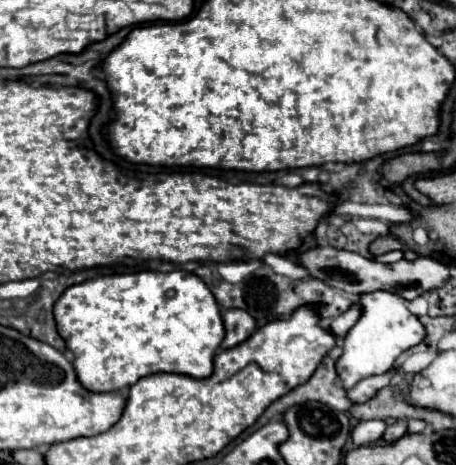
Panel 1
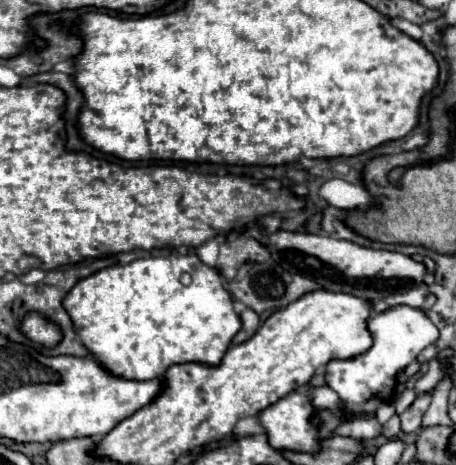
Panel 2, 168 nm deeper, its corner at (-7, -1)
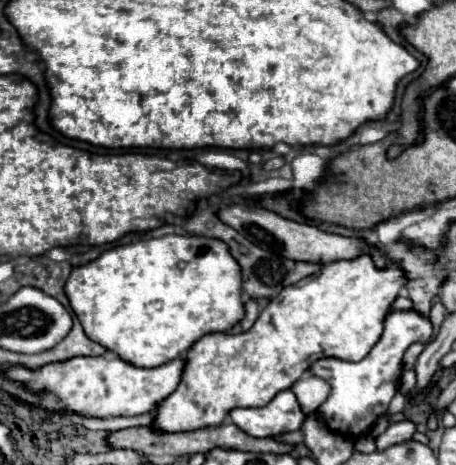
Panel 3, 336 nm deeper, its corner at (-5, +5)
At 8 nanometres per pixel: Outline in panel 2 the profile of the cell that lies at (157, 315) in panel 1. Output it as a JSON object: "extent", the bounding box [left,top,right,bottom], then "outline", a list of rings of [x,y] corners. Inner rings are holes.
{"extent":[64,254,240,380],"outline":[[[196,254],[186,256],[158,256],[140,258],[128,266],[110,266],[88,278],[82,278],[64,298],[66,308],[76,334],[88,352],[100,362],[112,376],[126,380],[154,380],[164,376],[172,364],[206,364],[218,366],[228,350],[232,336],[240,330],[240,316],[232,308],[232,296],[224,288],[222,276],[200,262]],[[190,274],[192,284],[182,286],[180,276]]]}

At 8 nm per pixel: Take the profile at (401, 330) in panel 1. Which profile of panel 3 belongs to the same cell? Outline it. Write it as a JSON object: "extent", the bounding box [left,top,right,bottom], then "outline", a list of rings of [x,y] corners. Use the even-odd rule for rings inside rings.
{"extent":[310,310,432,440],"outline":[[[396,310],[386,316],[384,334],[376,346],[360,362],[346,362],[338,358],[322,358],[310,366],[310,374],[326,380],[330,384],[330,394],[324,404],[318,406],[318,416],[326,426],[350,440],[368,436],[372,424],[388,412],[390,400],[398,390],[398,380],[402,374],[402,356],[414,342],[428,342],[432,338],[432,324],[428,318],[414,310]]]}

